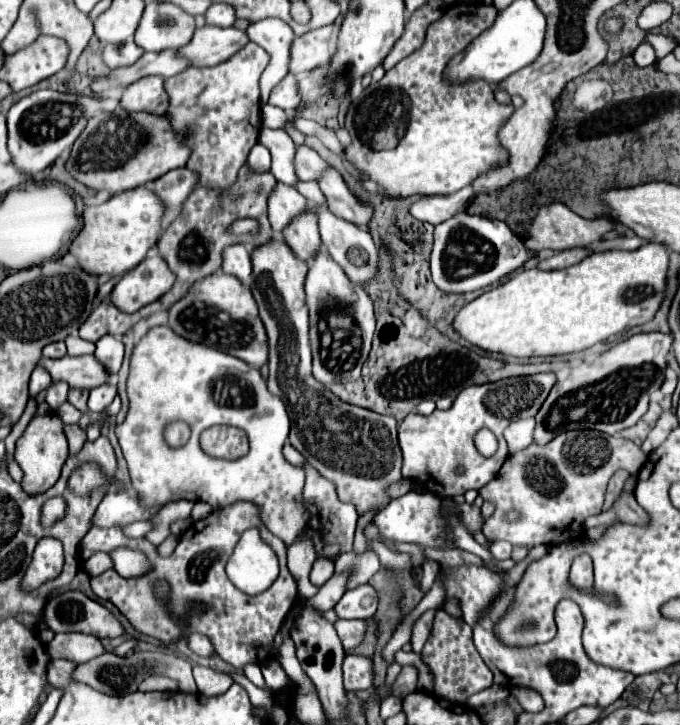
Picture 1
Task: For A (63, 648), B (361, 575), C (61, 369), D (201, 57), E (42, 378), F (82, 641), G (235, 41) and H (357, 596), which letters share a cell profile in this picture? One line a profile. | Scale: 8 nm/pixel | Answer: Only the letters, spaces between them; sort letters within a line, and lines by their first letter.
A F
B
C
D G
E
H

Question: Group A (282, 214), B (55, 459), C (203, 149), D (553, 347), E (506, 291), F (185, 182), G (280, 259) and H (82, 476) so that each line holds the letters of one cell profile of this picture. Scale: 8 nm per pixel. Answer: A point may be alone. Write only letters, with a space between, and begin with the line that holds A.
A
B
C
D E
F
G
H

